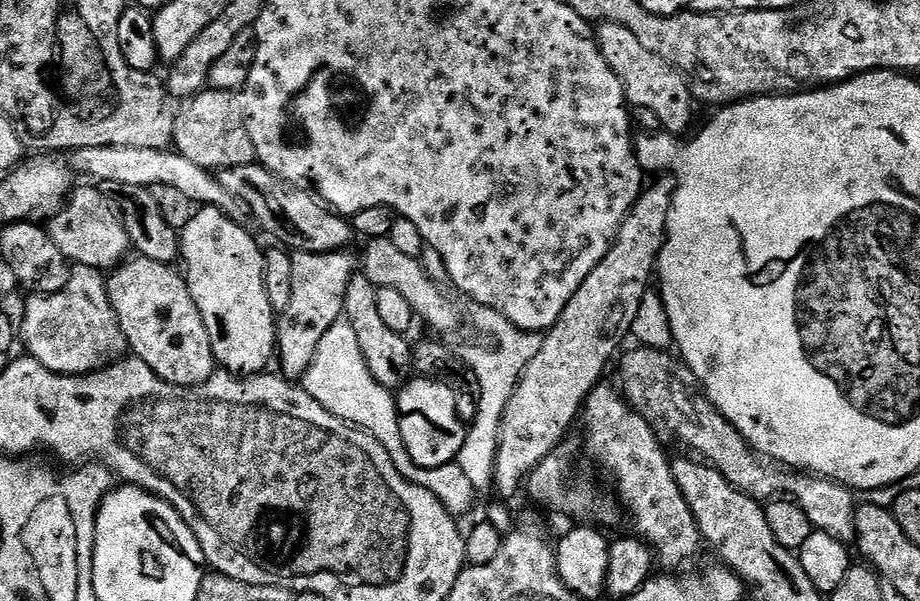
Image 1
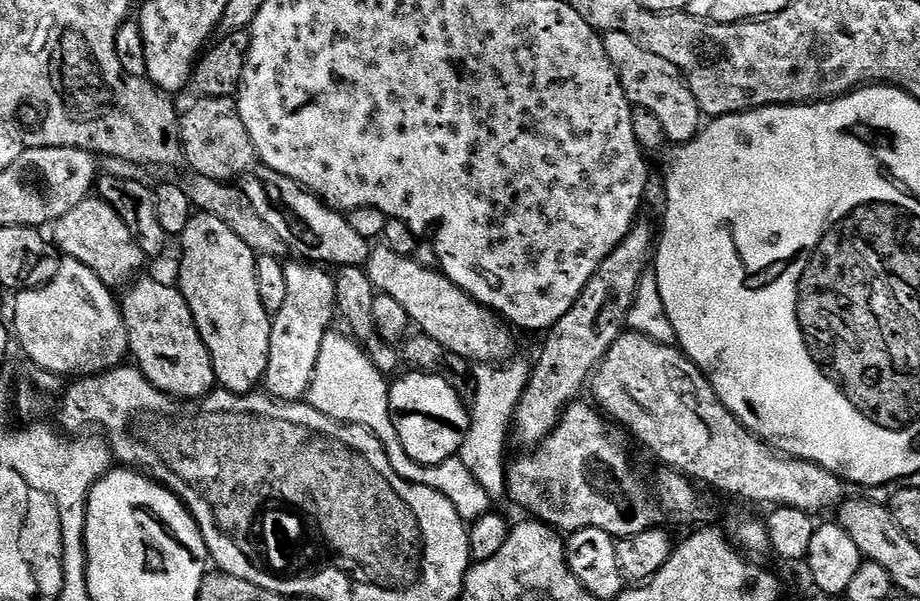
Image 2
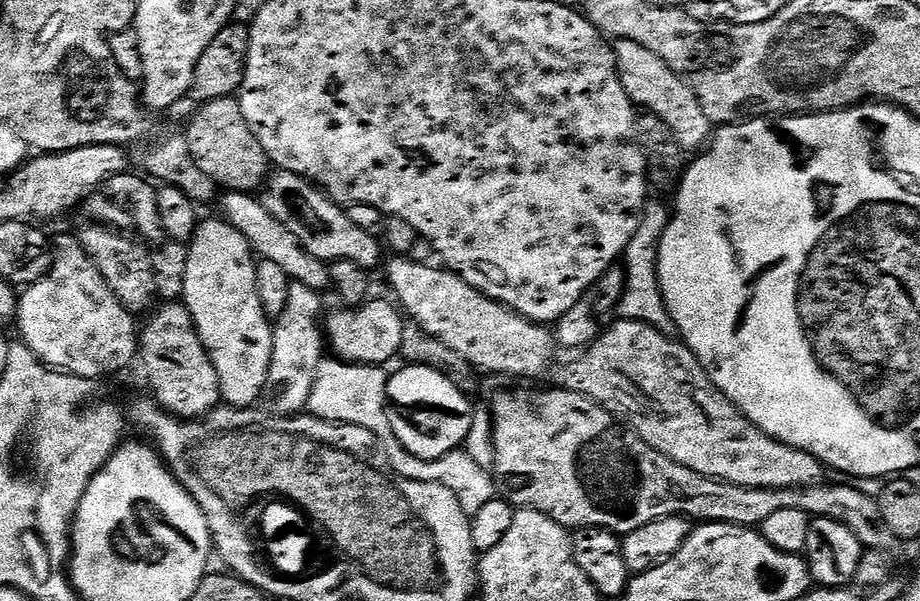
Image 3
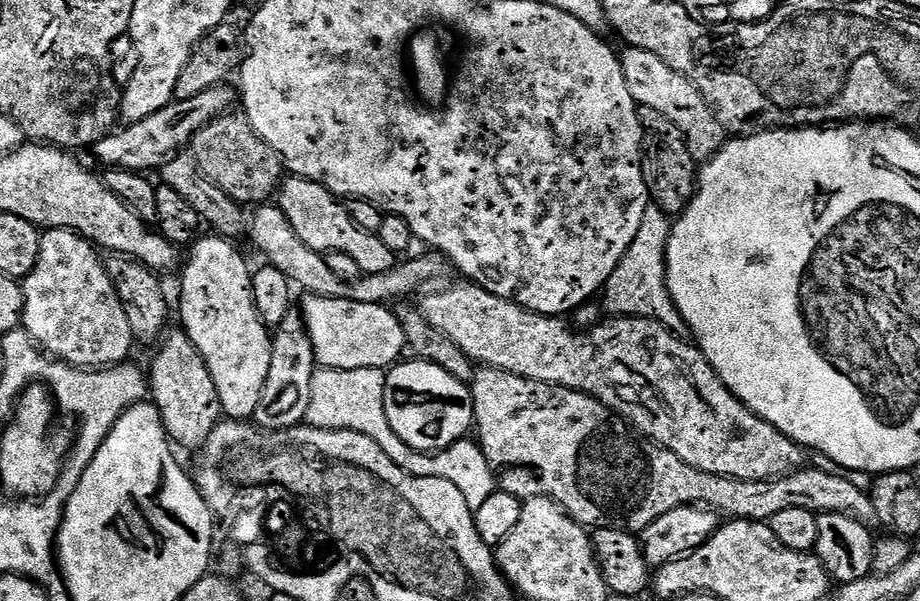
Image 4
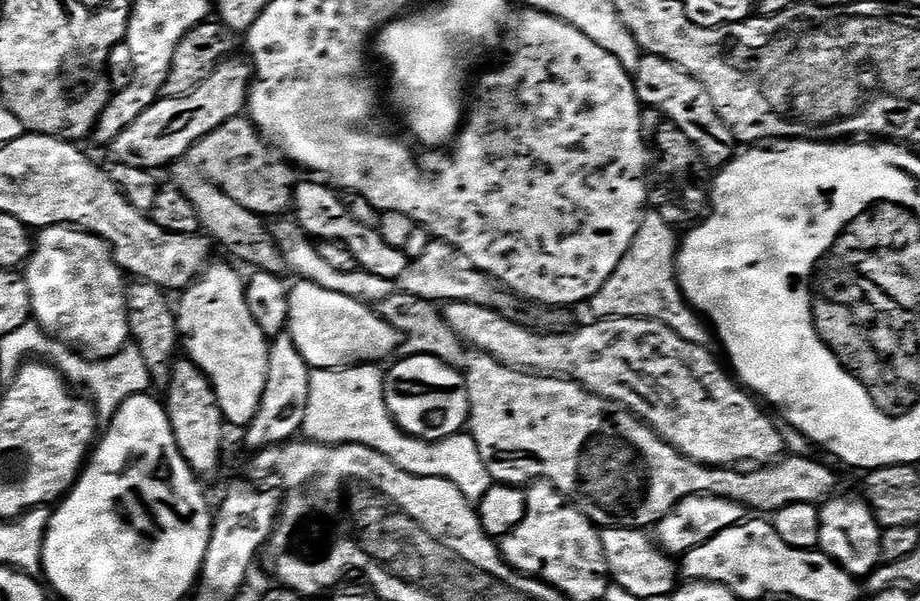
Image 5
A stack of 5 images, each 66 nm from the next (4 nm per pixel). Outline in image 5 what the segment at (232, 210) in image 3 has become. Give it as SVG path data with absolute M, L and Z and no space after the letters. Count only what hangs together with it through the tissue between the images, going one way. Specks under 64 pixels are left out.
M280 218L275 221L274 235L276 244L280 247L280 252L284 256L284 263L289 271L294 270L299 279L309 280L322 290L334 290L346 294L346 298L363 300L364 303L379 306L386 298L390 298L392 293L397 291L405 292L411 296L417 296L423 300L433 302L470 302L494 308L498 312L505 314L515 313L517 297L513 296L507 288L496 283L491 276L482 270L478 270L466 258L466 254L459 252L454 246L435 238L429 239L428 245L416 256L416 261L412 265L401 267L400 276L397 281L378 278L378 274L370 274L361 267L356 267L352 272L334 270L324 259L322 254L318 254L313 237L309 236L295 219Z

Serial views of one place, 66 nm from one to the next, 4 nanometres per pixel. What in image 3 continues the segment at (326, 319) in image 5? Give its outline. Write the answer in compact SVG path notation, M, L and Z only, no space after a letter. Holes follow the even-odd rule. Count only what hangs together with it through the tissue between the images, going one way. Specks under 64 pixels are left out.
M369 299L359 306L348 306L345 312L336 312L332 321L327 321L326 336L337 357L353 364L387 365L387 360L400 356L400 347L404 341L405 317L401 309L391 299ZM389 300L389 301L388 301ZM392 304L393 305L392 305ZM401 316L401 317L400 317Z

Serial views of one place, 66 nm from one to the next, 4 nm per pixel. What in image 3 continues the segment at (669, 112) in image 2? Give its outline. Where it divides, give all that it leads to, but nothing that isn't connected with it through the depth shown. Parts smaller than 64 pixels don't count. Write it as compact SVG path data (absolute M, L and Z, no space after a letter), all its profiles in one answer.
M633 40L615 41L616 69L620 75L626 94L632 99L637 109L653 112L674 134L677 144L685 150L703 149L709 143L714 132L714 125L706 118L706 110L698 102L694 90L680 77L658 54L650 54L646 46L638 46Z

